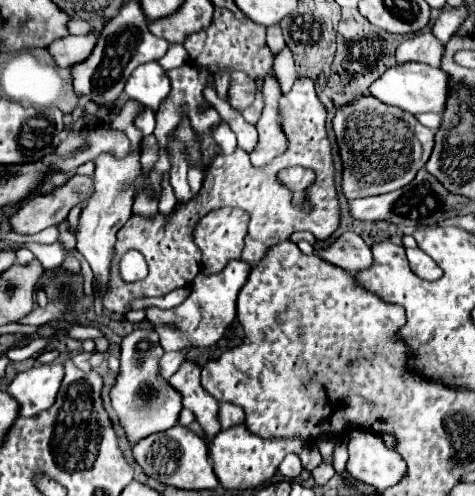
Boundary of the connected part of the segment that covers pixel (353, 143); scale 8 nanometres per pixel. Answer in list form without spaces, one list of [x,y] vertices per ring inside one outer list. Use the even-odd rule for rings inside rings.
[[[358,96],[342,106],[334,118],[334,132],[344,164],[344,194],[386,194],[410,184],[430,158],[434,130],[422,126],[412,114],[386,106],[372,96]]]

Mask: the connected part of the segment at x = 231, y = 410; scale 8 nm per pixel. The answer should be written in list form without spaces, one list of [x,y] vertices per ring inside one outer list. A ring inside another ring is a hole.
[[[220,404],[220,424],[222,428],[232,428],[240,426],[244,422],[244,410],[234,406],[234,404]]]

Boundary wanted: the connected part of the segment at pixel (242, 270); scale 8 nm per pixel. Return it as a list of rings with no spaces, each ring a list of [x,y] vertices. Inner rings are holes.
[[[232,260],[218,274],[212,274],[212,276],[198,274],[192,282],[190,296],[180,306],[172,308],[172,310],[160,310],[156,306],[148,308],[146,318],[158,326],[156,330],[160,334],[160,346],[166,352],[170,352],[170,350],[182,350],[182,348],[190,348],[190,346],[216,344],[220,340],[220,336],[224,336],[230,322],[236,318],[236,298],[248,278],[248,272],[250,272],[248,264],[244,264],[242,260]],[[166,322],[176,324],[178,330],[166,328]]]

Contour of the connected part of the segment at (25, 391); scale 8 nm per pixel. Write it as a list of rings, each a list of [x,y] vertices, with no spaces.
[[[40,364],[16,374],[14,380],[8,384],[6,392],[20,404],[18,416],[30,418],[48,410],[56,400],[62,378],[64,366],[60,364]]]

